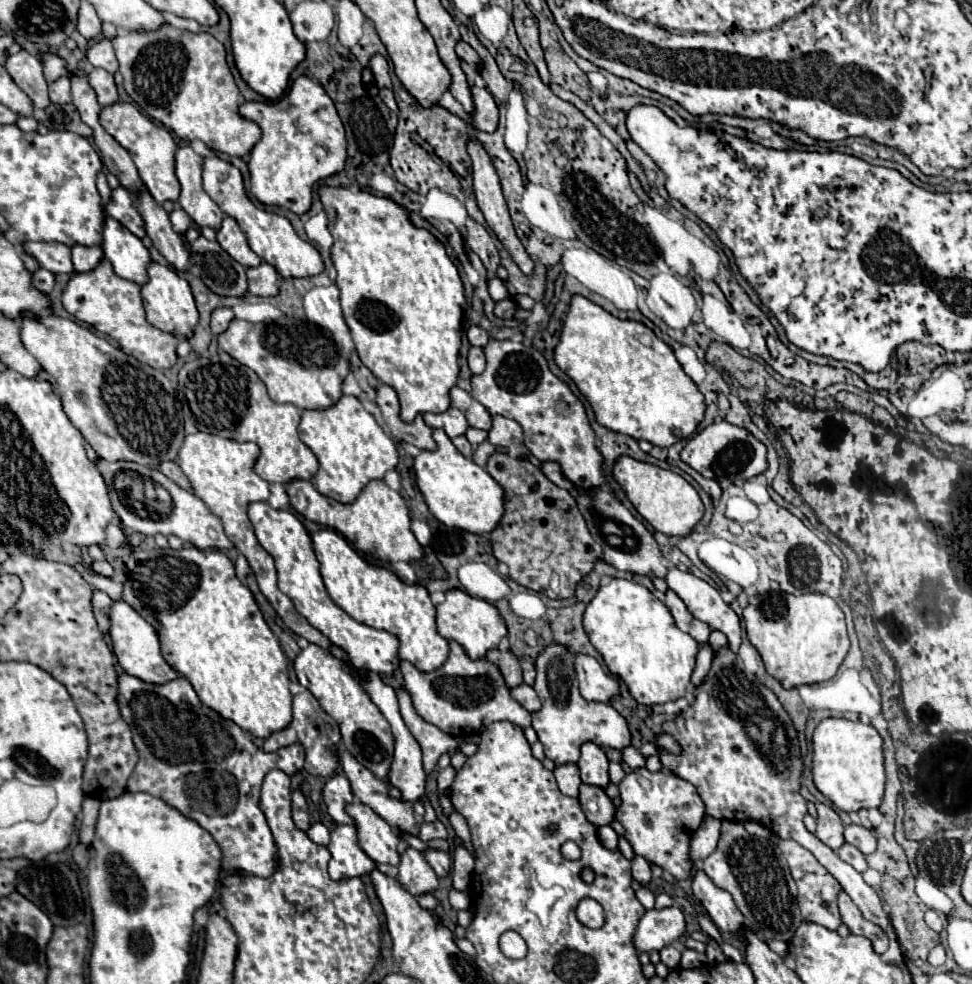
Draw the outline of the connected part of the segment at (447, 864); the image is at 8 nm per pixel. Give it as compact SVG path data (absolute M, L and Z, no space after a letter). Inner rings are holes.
M423 850L423 858L431 864L431 868L435 870L435 874L439 878L449 874L449 870L451 870L451 856L447 852L441 852L441 850Z

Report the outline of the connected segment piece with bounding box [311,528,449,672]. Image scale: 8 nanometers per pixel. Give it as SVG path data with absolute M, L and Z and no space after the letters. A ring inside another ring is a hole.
M323 528L313 534L313 552L321 564L321 576L331 600L353 620L399 638L399 660L409 660L421 672L437 670L449 654L449 644L437 634L435 606L429 592L419 584L403 584L393 572L363 560L335 530Z

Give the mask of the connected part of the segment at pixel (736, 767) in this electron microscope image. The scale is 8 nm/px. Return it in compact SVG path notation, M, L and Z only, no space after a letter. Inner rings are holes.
M727 646L719 650L719 654L713 658L711 670L705 678L705 684L699 688L691 690L691 706L685 714L677 716L673 722L663 724L663 732L669 732L675 736L675 740L681 744L683 752L679 756L669 754L669 752L659 752L663 770L677 774L679 778L691 782L697 788L697 794L701 796L707 814L717 818L717 820L737 820L737 822L747 822L755 820L775 832L779 838L791 838L803 848L807 848L841 884L841 888L851 896L851 900L857 904L861 910L863 918L869 922L881 926L885 932L893 932L889 916L881 908L881 898L879 894L865 884L861 874L839 860L839 856L825 846L823 842L817 840L815 834L807 832L803 826L803 816L807 814L807 800L799 794L799 786L803 784L803 760L799 752L799 740L797 732L793 728L791 718L779 704L777 696L763 686L751 672L745 670L741 658L733 654Z

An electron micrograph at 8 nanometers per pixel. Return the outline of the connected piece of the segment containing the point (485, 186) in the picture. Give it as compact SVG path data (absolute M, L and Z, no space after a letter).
M469 140L469 146L467 146L469 154L471 154L471 160L473 160L473 178L475 178L475 184L473 184L473 190L475 190L475 198L477 198L477 204L489 224L489 228L497 234L499 242L507 248L507 252L513 256L513 260L517 262L517 266L525 272L525 274L531 274L533 272L533 262L529 258L529 254L525 252L523 244L519 242L515 230L513 230L513 224L511 224L511 216L509 216L509 210L507 210L507 202L503 198L503 192L501 192L501 184L499 184L499 176L491 164L491 158L487 156L485 148L477 142L477 140Z

